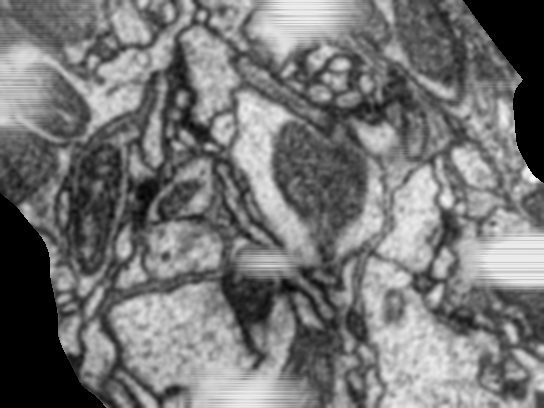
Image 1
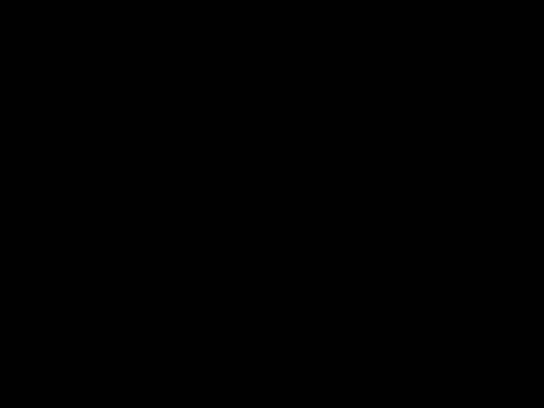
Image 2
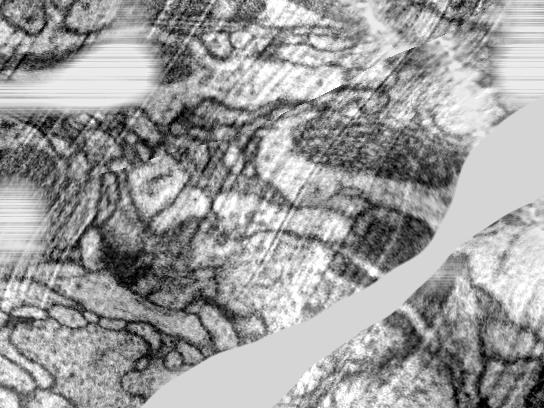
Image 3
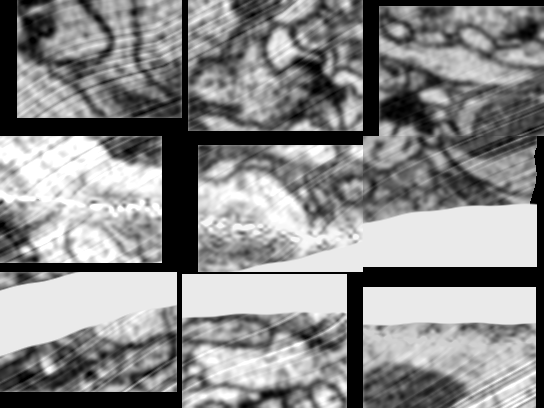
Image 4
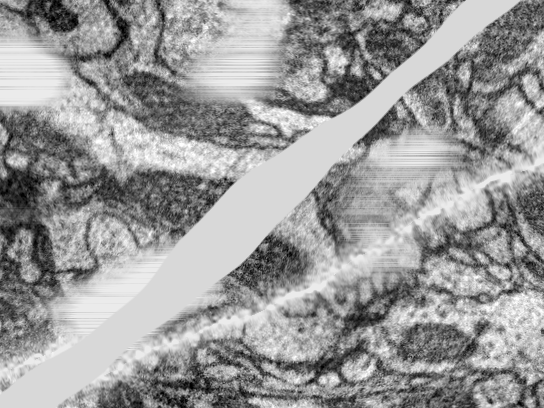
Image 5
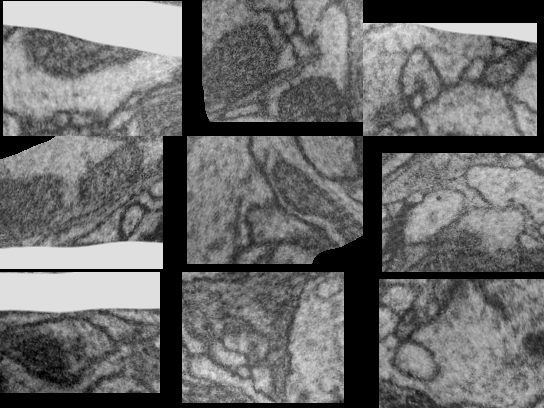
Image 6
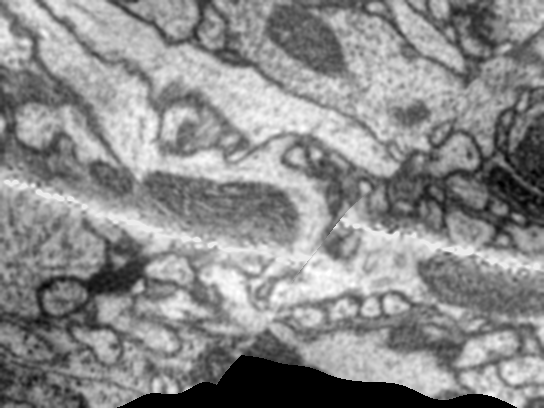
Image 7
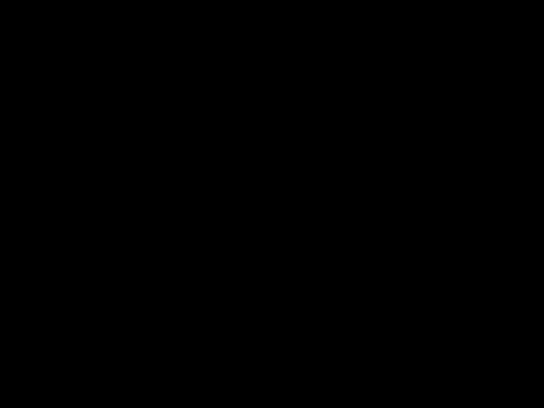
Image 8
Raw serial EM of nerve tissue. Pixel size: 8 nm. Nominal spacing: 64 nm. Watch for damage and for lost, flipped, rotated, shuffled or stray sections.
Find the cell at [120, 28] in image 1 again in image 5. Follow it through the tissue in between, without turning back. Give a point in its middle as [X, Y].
[493, 241]

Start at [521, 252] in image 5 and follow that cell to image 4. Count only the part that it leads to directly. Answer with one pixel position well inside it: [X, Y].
[434, 155]

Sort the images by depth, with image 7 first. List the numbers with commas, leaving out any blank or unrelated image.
7, 3, 4, 5, 6, 1

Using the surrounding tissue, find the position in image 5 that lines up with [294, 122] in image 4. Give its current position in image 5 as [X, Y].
[357, 158]

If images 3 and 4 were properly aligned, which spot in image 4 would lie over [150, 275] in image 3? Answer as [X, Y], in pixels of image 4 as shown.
[388, 86]

